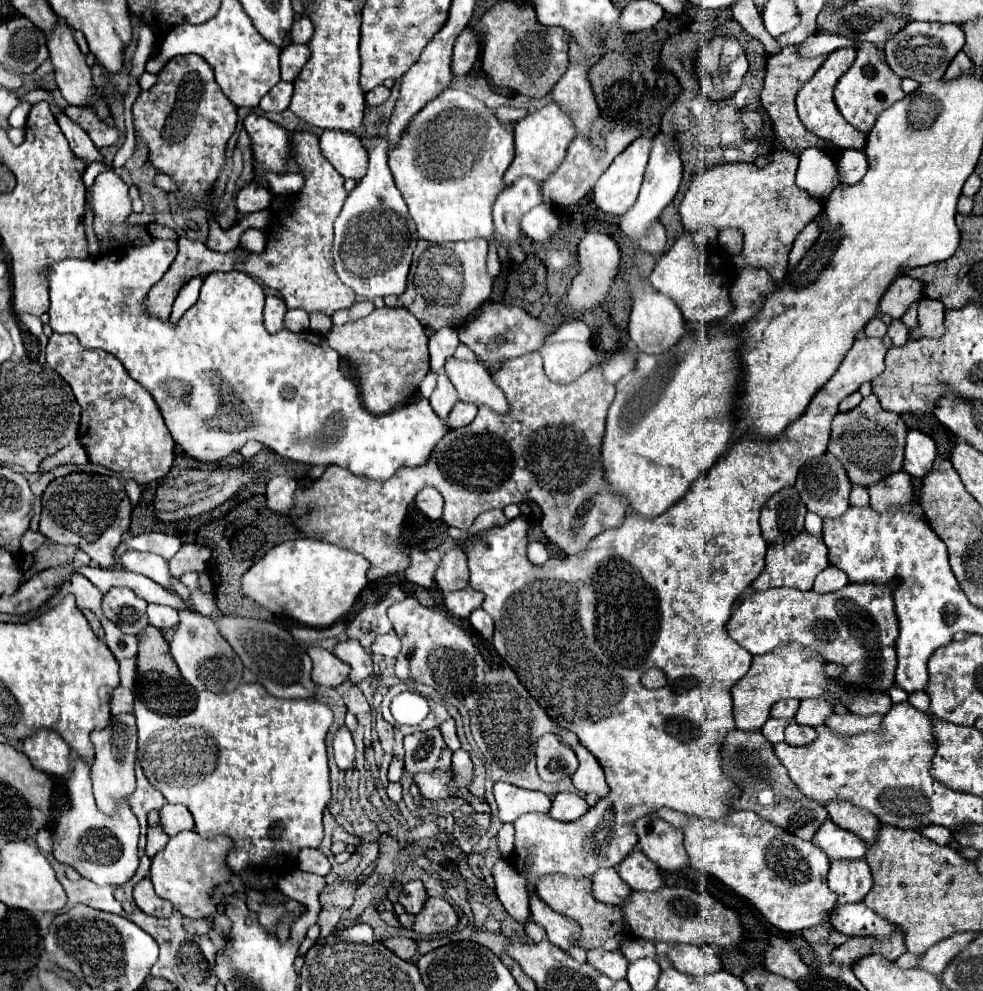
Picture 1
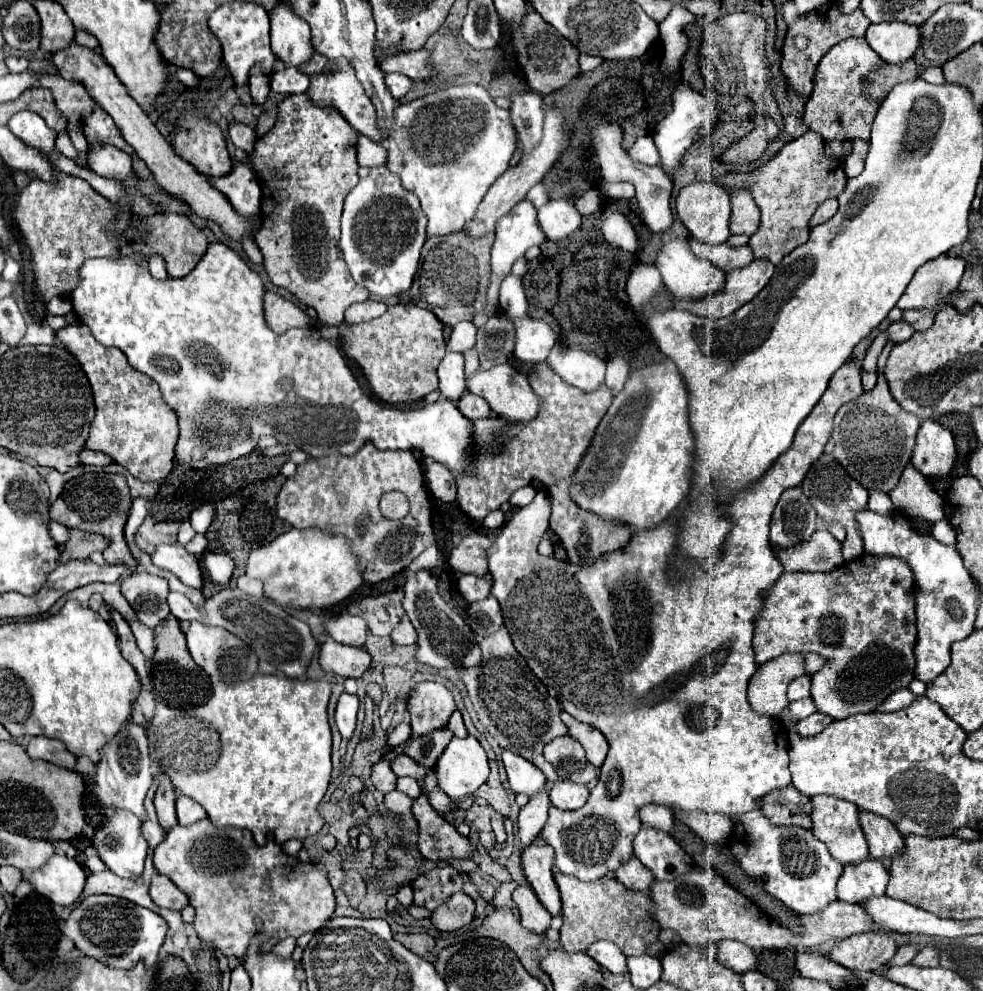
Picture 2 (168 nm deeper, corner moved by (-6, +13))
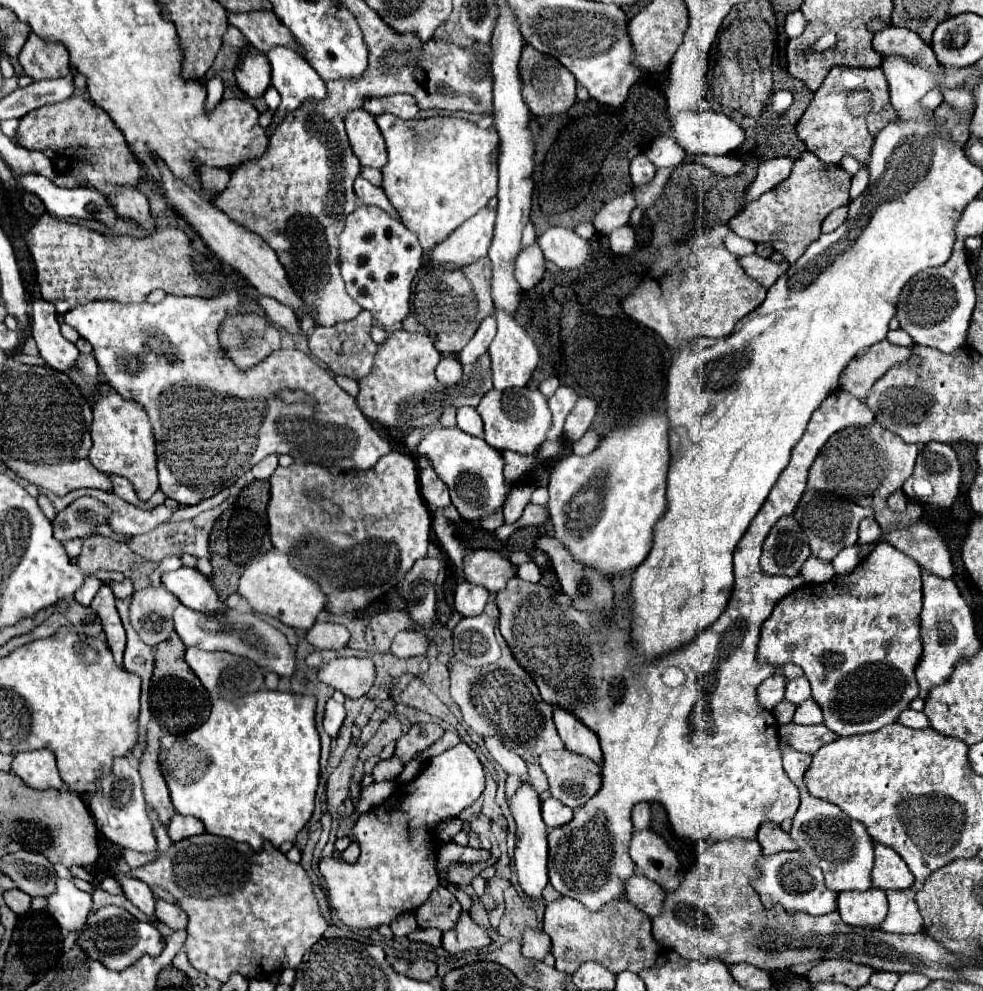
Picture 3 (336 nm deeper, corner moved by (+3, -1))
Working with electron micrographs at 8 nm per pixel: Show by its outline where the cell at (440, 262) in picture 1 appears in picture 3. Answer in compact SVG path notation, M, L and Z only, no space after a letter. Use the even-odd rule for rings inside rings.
M487 256L457 270L447 270L441 264L425 264L419 268L413 292L413 316L421 326L425 326L425 332L433 338L439 352L459 352L461 346L473 338L477 326L489 312L493 312L493 300L491 262Z

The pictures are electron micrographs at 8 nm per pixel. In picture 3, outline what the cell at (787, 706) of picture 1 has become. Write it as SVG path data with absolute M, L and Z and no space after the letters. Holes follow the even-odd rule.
M795 678L787 682L787 690L785 690L785 700L799 706L801 702L805 702L811 696L811 688L809 688L809 680L803 678Z

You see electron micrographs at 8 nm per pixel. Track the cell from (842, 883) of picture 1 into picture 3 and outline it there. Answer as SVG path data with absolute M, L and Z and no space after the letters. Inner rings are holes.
M879 888L871 890L847 890L837 894L837 910L841 920L851 926L869 926L877 928L887 914L887 896Z

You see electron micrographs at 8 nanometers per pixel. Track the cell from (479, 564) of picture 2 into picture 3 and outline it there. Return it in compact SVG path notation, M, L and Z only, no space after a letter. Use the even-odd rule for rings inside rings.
M473 550L463 558L463 574L471 584L479 584L489 592L505 588L505 582L515 576L517 568L499 556L495 550Z

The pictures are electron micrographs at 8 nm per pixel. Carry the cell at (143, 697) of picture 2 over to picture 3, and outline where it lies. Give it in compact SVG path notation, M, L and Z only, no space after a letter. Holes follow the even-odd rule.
M151 720L147 724L147 748L145 748L143 758L139 762L139 774L143 778L143 792L145 792L147 806L153 808L159 822L167 826L167 822L175 814L175 808L171 804L167 784L165 784L165 780L161 776L161 770L159 770L159 764L157 764L159 736L161 734L163 734L163 730L159 728L159 724Z

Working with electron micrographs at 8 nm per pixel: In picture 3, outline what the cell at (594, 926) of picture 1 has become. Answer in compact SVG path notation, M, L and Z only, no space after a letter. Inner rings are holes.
M559 898L547 902L543 930L551 938L551 952L555 956L555 968L565 974L573 974L581 962L595 960L613 974L623 970L641 972L651 968L659 956L659 944L651 936L651 918L627 900L611 900L601 910L591 912L573 898Z

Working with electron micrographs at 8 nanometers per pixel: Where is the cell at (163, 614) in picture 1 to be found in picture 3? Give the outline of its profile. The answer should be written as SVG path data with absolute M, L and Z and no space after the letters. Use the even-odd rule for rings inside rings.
M177 606L173 612L175 632L185 646L197 646L201 650L223 650L253 660L261 670L275 672L279 678L291 678L295 672L295 650L289 646L283 632L257 618L253 612L237 612L227 608L225 612L195 612L187 606Z

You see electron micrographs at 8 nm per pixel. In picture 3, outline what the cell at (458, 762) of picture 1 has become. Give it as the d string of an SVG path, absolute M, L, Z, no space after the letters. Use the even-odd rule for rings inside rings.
M465 742L427 760L421 774L413 782L401 786L401 796L397 784L395 794L379 808L363 814L353 828L353 834L361 848L359 860L355 864L347 864L335 858L323 858L319 862L319 872L325 878L327 900L329 906L337 912L337 916L351 928L377 928L379 924L391 924L391 920L403 912L415 912L417 906L425 902L429 892L441 884L441 878L435 872L433 864L435 850L441 846L441 842L437 842L435 838L435 826L447 818L459 816L463 808L467 808L481 796L483 788L485 788L483 766L477 754Z

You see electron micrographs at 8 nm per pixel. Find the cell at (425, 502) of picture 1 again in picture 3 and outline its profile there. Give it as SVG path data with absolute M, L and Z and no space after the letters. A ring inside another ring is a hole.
M429 464L419 472L419 484L429 508L445 508L451 504L449 488L441 482L441 478L437 478L437 474L433 474L433 468Z

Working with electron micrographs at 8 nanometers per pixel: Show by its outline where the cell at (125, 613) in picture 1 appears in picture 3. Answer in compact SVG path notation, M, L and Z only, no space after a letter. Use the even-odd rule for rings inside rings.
M147 586L133 592L129 618L135 632L145 644L155 646L169 638L173 632L173 610L177 604L179 600L163 586Z

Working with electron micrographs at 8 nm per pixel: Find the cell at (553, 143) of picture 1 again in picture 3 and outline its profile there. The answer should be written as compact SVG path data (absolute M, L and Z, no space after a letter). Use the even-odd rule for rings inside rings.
M483 208L467 222L463 222L449 238L445 238L445 242L427 252L425 260L435 264L449 262L453 266L473 264L479 258L487 256L487 250L493 240L493 228L495 208Z

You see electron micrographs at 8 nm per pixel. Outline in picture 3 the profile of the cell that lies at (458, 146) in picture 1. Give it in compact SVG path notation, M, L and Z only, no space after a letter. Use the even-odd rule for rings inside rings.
M383 114L377 126L387 144L387 164L383 166L383 192L401 216L401 222L417 232L421 248L427 252L457 230L477 210L497 194L495 152L497 130L453 118L431 116L423 120L403 120Z

